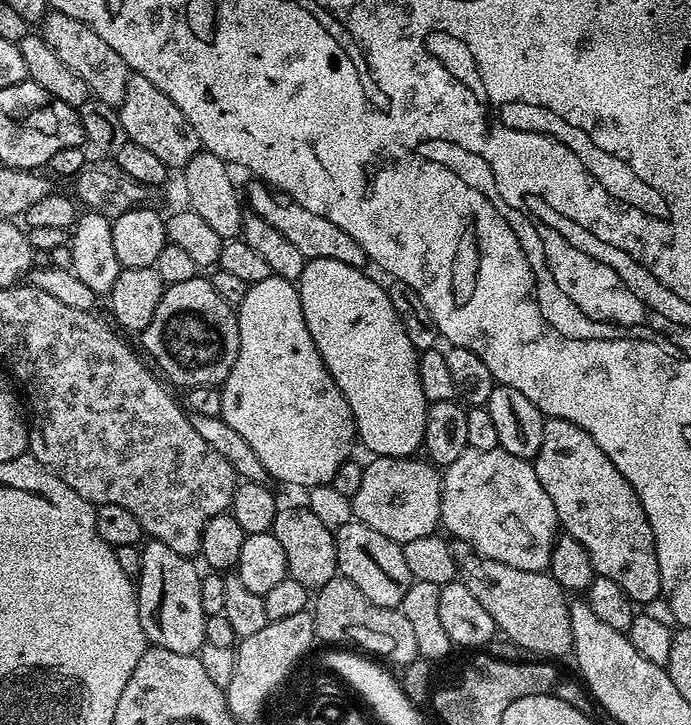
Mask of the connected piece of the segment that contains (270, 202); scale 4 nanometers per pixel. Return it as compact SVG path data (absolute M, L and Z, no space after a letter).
M256 180L252 183L254 184L248 192L248 200L246 196L247 207L249 204L251 207L249 209L255 215L270 222L284 238L289 239L306 260L334 258L335 261L345 262L361 270L369 267L368 252L358 242L355 242L354 238L350 238L350 234L339 229L334 222L330 222L328 218L323 218L320 214L314 214L296 201L286 201L281 197L274 198L275 193L263 181Z

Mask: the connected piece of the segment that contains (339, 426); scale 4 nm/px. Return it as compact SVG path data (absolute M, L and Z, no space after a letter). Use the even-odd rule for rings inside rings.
M274 275L257 284L250 284L246 298L242 298L238 306L238 319L240 349L222 385L220 416L238 434L242 434L272 480L297 484L303 490L331 485L334 474L338 474L338 466L342 466L342 462L353 455L352 443L355 445L358 440L356 423L342 390L328 373L328 367L306 326L299 287L291 280Z

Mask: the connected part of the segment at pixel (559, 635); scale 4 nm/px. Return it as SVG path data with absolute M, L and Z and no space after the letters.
M453 539L451 541L452 553L454 554L454 562L456 563L456 570L458 573L459 583L466 586L466 590L470 590L470 594L474 594L474 598L478 598L478 603L490 614L490 618L494 618L499 635L508 641L512 641L517 647L525 647L528 650L532 650L537 653L540 658L556 658L552 656L564 656L573 651L572 646L572 626L570 624L570 610L568 605L570 603L569 597L566 595L562 586L558 586L558 582L554 582L554 578L547 571L542 572L527 572L526 570L518 570L514 566L506 566L502 562L497 560L491 560L486 558L481 552L470 547L464 540Z

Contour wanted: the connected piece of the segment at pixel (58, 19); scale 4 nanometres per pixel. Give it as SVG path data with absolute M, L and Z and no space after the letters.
M49 11L44 17L42 35L50 50L54 50L54 54L58 54L58 58L62 58L62 62L66 62L66 66L70 66L74 74L79 74L82 82L86 82L89 93L95 99L106 102L114 109L119 109L122 98L126 94L130 69L128 63L105 40L98 38L98 34L90 30L90 26L78 22L78 18L70 18L70 14L54 11Z

